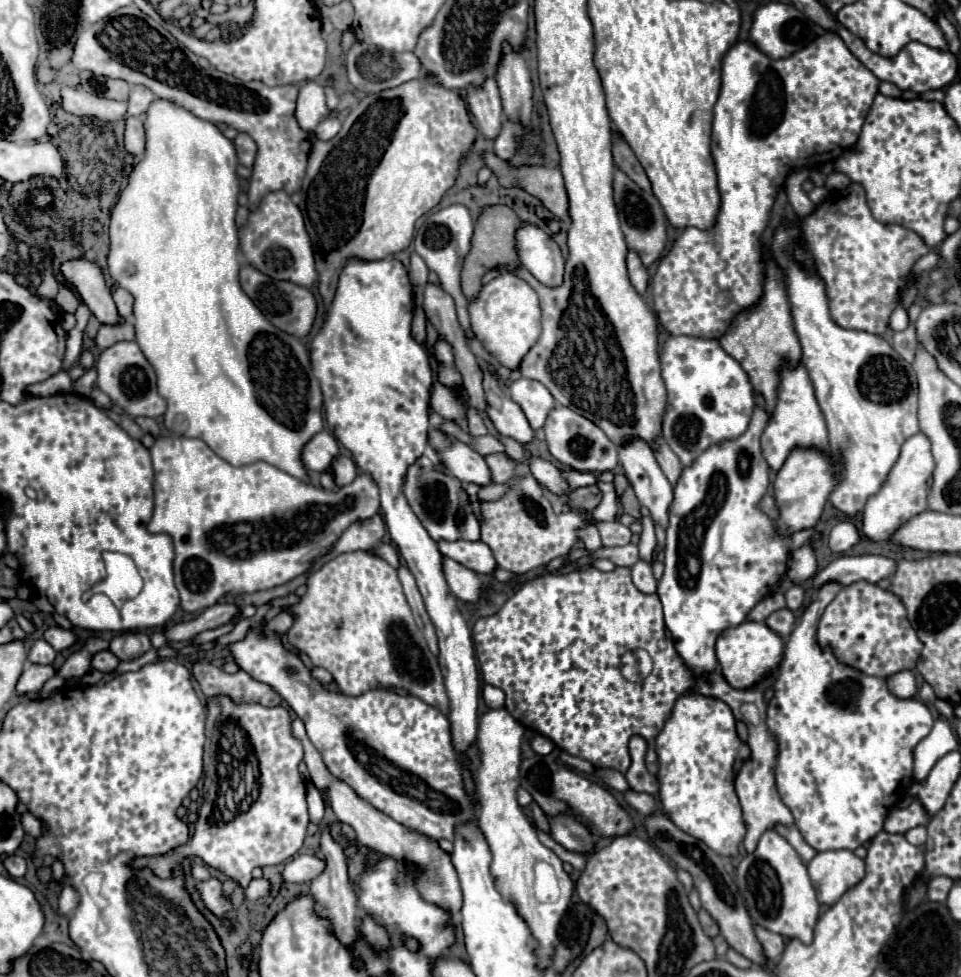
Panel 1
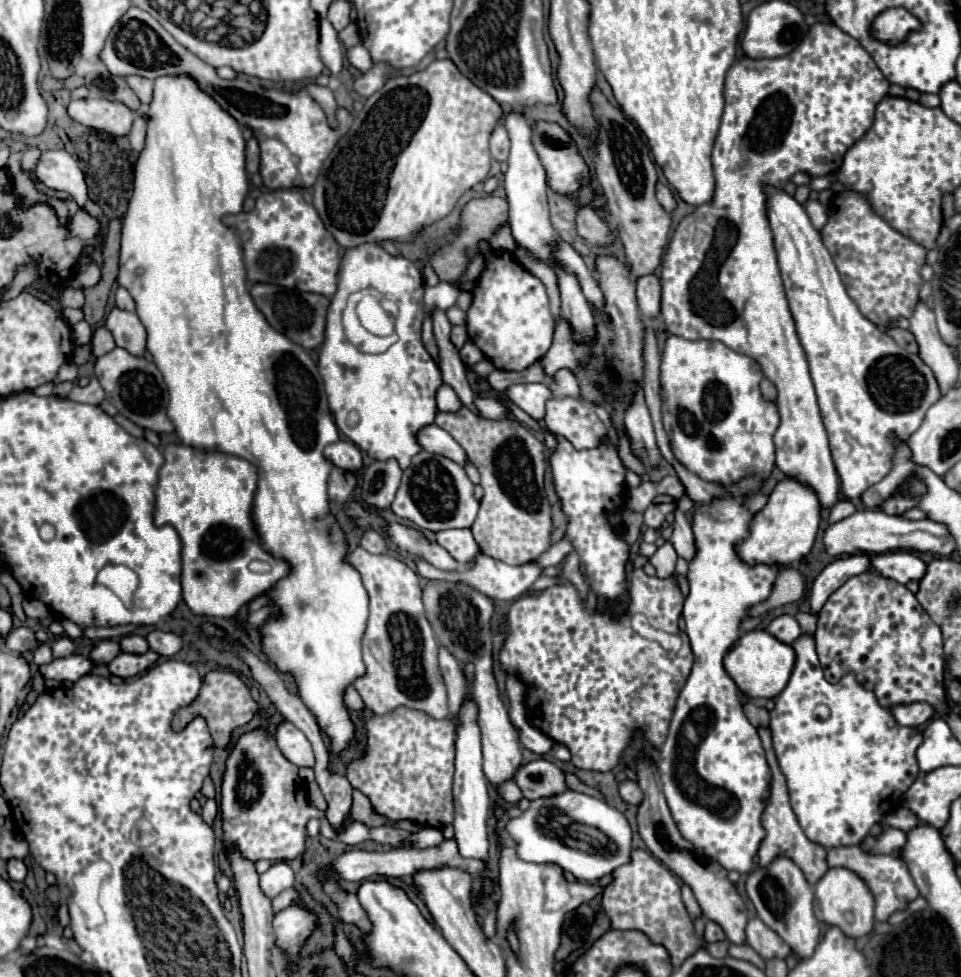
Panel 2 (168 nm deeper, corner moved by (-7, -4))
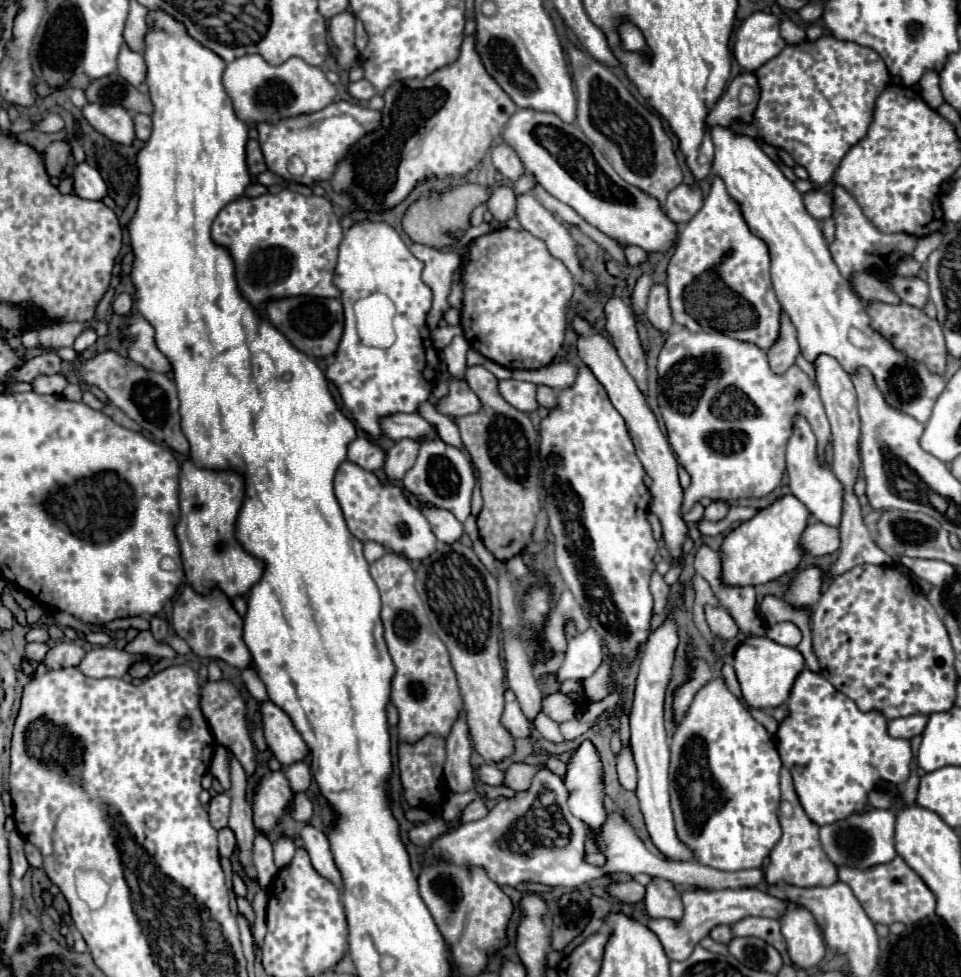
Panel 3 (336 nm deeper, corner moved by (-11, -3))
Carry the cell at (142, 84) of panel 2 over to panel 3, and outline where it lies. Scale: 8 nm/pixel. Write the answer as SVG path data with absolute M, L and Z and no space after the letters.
M126 45L120 49L118 55L118 73L134 87L138 87L140 83L146 81L146 63L144 57L140 53L134 53L130 49L126 49Z

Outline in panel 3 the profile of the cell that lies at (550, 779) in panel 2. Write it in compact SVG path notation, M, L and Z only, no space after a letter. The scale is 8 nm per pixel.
M514 763L506 771L506 785L512 787L514 791L528 791L534 775L538 773L538 765L526 765L526 763Z

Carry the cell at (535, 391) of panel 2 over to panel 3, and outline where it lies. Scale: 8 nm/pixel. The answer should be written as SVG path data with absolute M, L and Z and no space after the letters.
M506 379L500 381L500 393L502 397L516 409L530 413L538 409L538 401L536 401L536 385L534 383L526 383L526 381L516 381L516 379Z

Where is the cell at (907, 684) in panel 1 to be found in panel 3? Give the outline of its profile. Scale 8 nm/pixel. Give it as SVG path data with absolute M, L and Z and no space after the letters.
M922 713L908 715L908 717L898 717L898 719L892 719L892 721L888 723L888 733L890 733L892 737L912 739L914 735L918 735L918 733L924 731L926 721L928 721L928 715L922 715Z

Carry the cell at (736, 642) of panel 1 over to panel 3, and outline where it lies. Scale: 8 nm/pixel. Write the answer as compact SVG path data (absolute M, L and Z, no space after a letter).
M750 635L736 647L734 653L734 671L742 689L742 697L750 707L756 709L768 709L768 707L778 707L782 705L792 689L792 683L796 675L804 669L804 657L798 649L780 645L766 635Z

